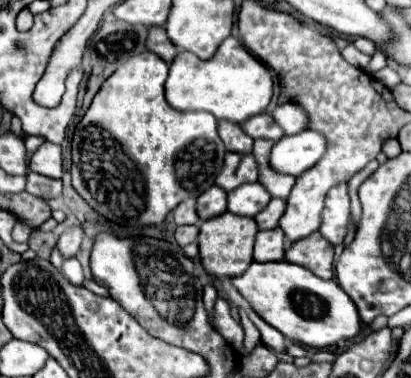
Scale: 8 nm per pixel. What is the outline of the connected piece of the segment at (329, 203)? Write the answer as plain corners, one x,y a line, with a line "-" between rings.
340,182
326,194
326,206
322,210
322,224
320,234
332,244
342,244
344,236
348,234
348,220
350,220
350,196
348,184

